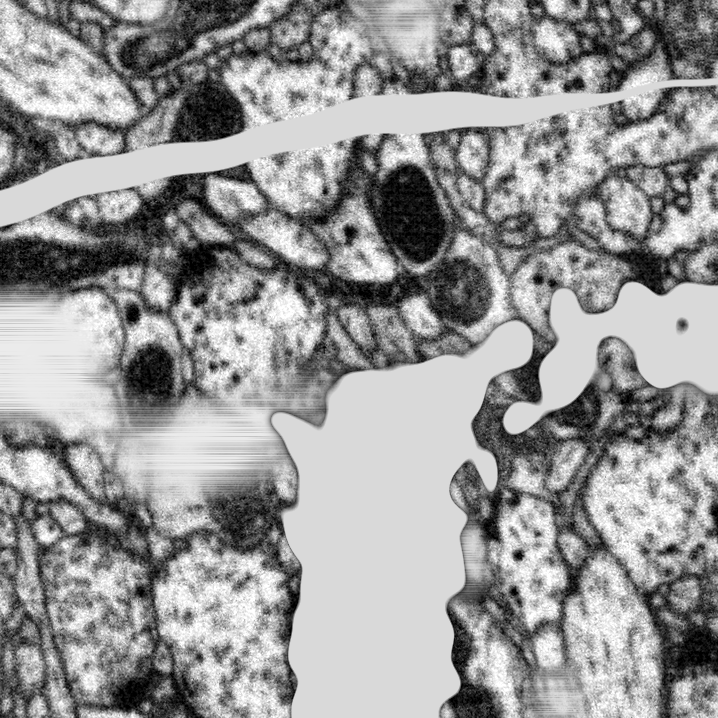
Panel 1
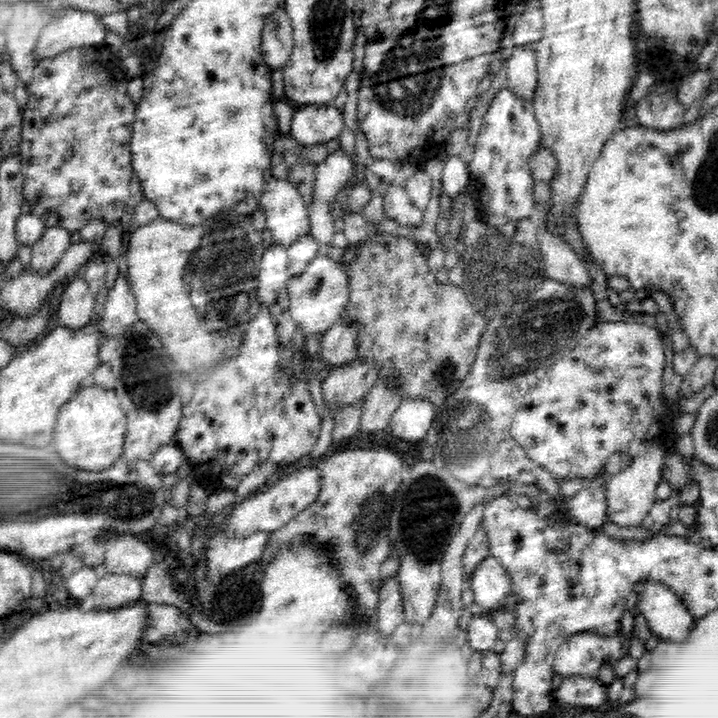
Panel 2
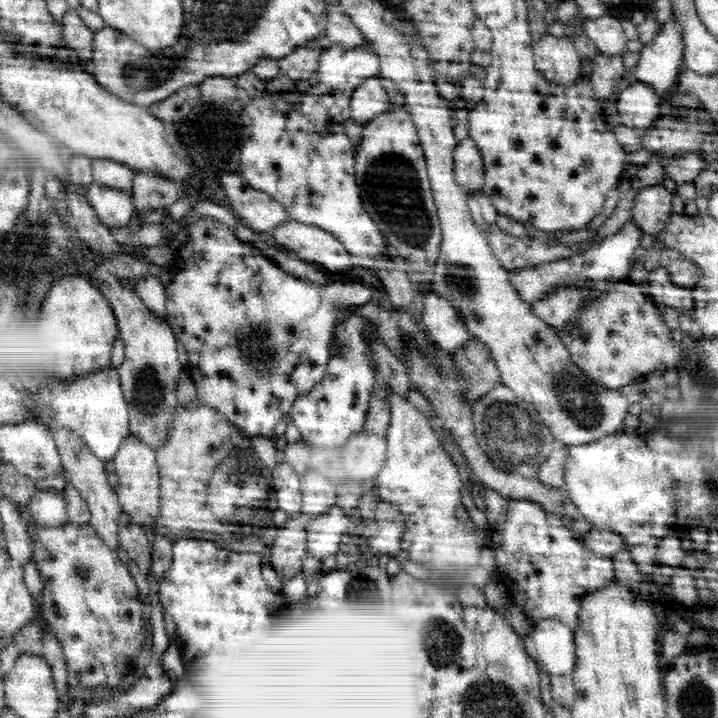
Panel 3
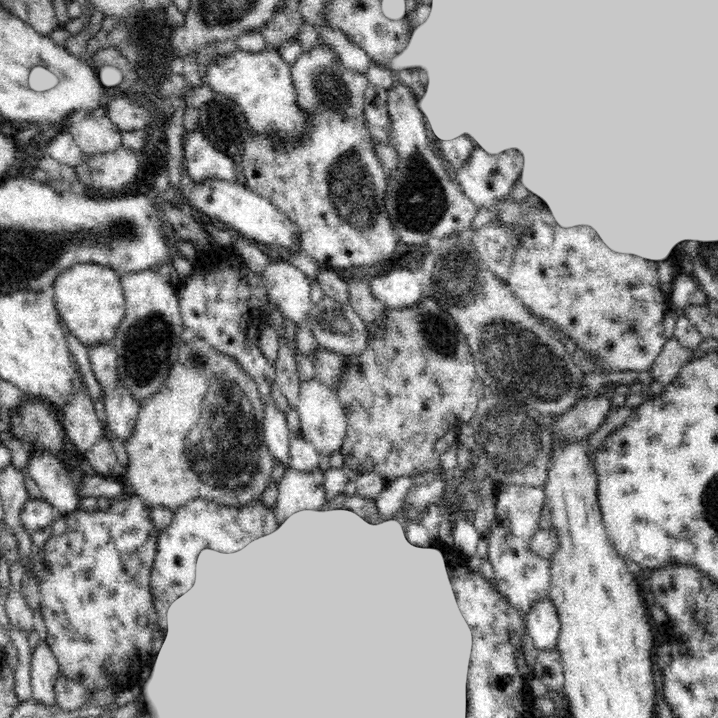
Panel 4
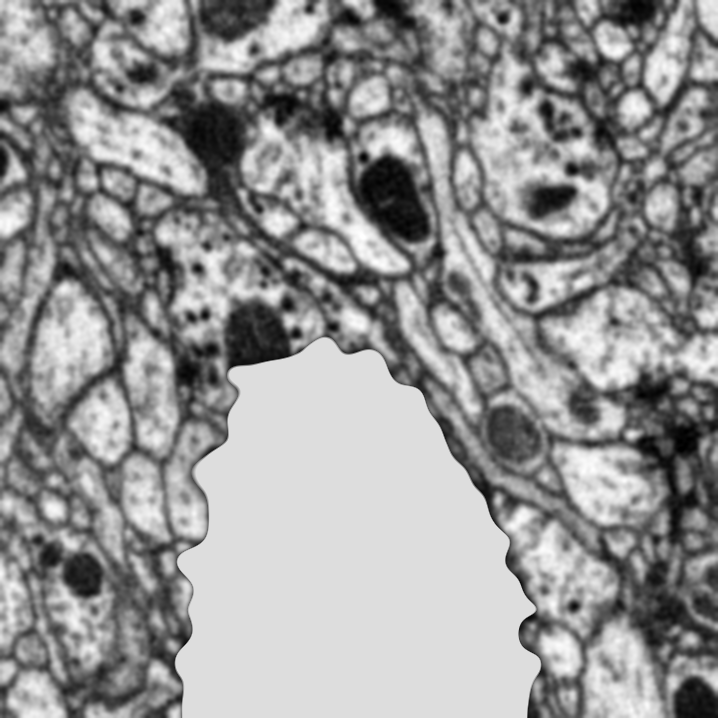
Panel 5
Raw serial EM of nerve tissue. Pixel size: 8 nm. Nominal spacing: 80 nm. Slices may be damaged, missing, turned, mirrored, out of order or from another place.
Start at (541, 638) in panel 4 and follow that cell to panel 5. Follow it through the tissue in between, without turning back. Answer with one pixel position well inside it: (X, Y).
(561, 649)

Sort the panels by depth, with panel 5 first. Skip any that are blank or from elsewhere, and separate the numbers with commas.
5, 3, 1, 2, 4

